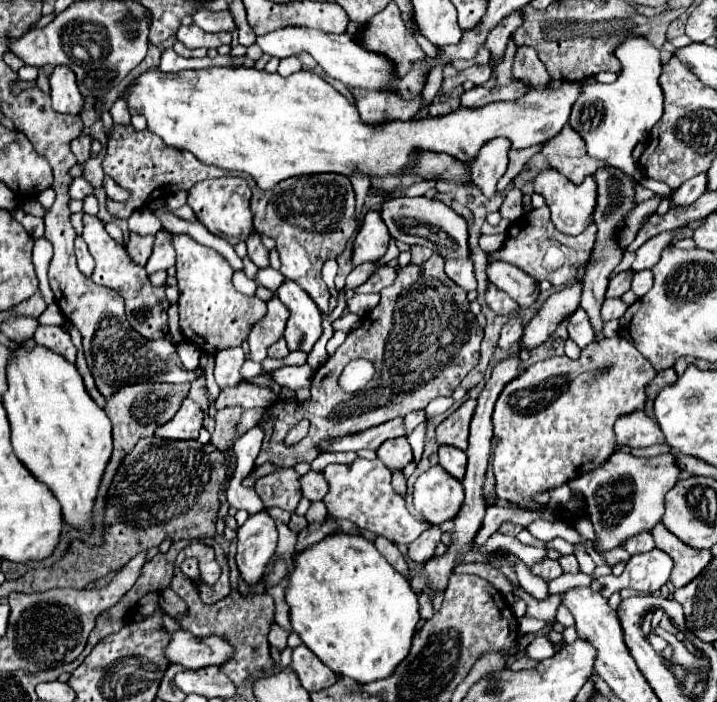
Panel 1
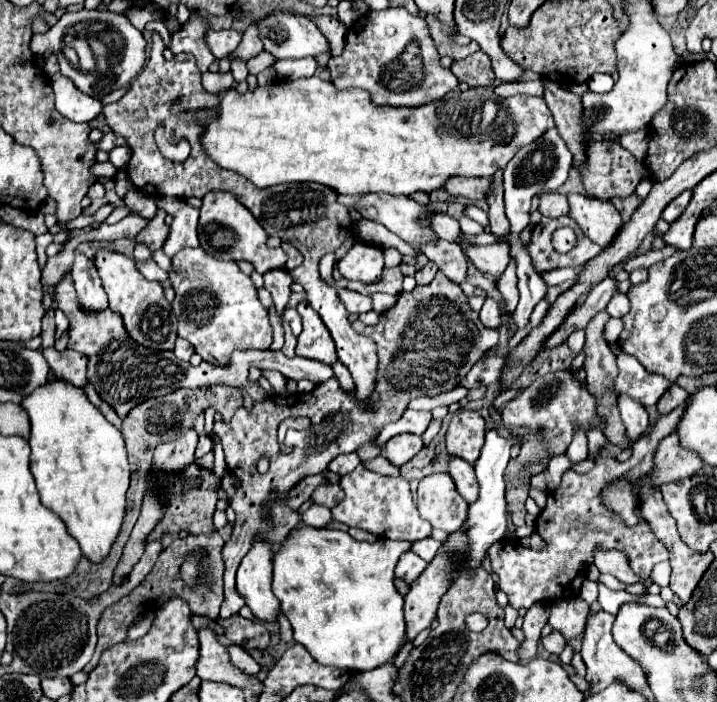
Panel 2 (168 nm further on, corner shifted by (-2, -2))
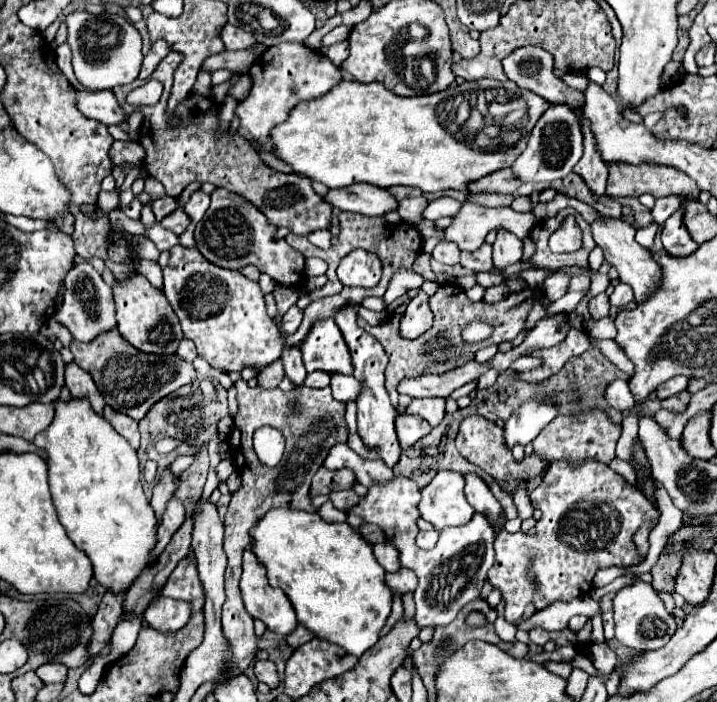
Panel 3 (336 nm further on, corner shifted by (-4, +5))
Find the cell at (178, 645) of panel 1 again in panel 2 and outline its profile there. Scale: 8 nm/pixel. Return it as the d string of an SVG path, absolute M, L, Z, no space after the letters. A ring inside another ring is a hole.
M232 644L232 646L228 646L228 654L230 654L232 664L236 668L240 668L242 672L246 672L246 674L258 674L260 672L260 664L244 648Z

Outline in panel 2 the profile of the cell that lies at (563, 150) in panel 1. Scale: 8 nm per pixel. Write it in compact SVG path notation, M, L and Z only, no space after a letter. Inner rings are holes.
M588 140L588 164L584 164L584 168L578 168L584 190L594 198L630 196L644 172L644 164L638 162L628 150L624 150L618 140Z

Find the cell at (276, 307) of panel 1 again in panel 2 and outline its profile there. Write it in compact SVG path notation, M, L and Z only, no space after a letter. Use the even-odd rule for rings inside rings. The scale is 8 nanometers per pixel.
M286 308L286 310L282 312L282 318L284 318L284 320L290 324L292 334L294 334L294 336L298 336L298 334L300 334L300 330L302 330L302 322L300 322L298 312L296 312L294 308Z

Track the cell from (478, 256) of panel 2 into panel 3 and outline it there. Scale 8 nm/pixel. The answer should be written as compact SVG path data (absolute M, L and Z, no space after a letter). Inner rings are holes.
M464 201L464 203L462 203L462 209L452 217L452 223L444 229L444 233L442 233L441 237L429 238L423 242L422 252L431 254L434 247L440 241L452 241L452 243L456 243L462 251L476 251L476 249L484 243L486 235L488 235L492 229L498 229L498 219L500 219L500 227L502 227L502 221L506 221L506 219L510 221L510 219L512 219L510 213L516 213L516 211L512 211L510 207L490 209L490 207L478 205L478 203L472 203L472 201Z

